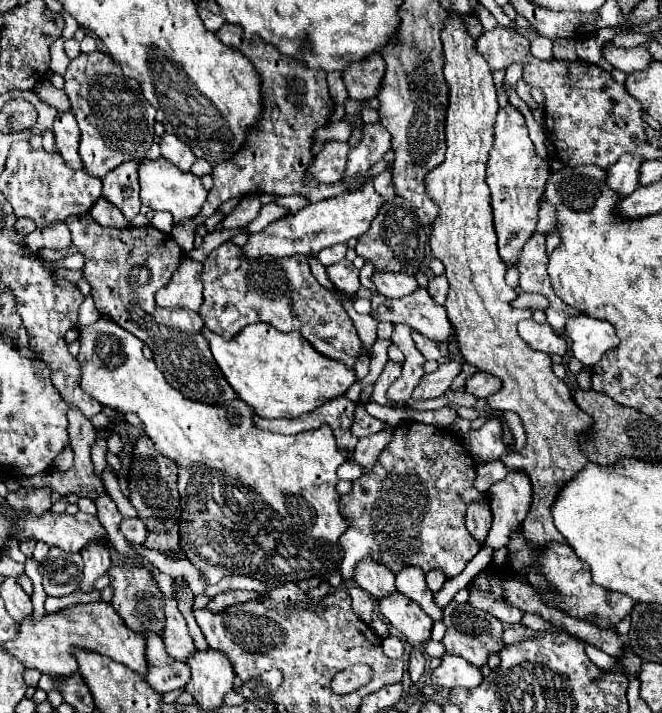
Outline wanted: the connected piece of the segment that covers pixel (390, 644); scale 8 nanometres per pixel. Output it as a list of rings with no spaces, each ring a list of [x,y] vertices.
[[[390,636],[390,638],[384,638],[382,640],[382,650],[388,658],[400,658],[402,652],[404,652],[404,644],[400,638],[396,636]]]

